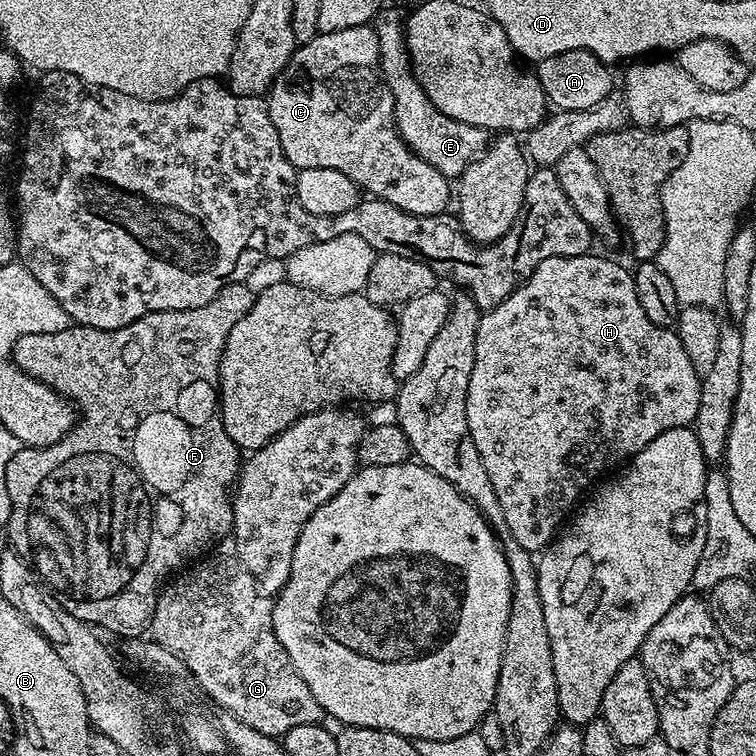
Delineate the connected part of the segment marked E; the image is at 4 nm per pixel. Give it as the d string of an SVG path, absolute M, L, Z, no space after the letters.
M387 8L377 12L374 27L378 34L380 75L388 83L388 89L394 98L396 128L408 149L418 158L422 158L422 162L430 162L430 166L434 166L438 174L458 178L489 147L490 133L486 128L470 126L466 122L450 118L434 106L434 102L426 94L426 90L422 90L412 72L408 47L404 45L405 17L402 12L400 16L398 9Z

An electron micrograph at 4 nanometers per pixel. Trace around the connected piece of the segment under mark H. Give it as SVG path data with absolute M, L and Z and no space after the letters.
M592 255L555 256L546 258L546 262L538 262L534 274L521 288L481 315L474 346L474 370L470 374L466 394L466 422L470 426L470 438L474 438L474 446L478 446L478 458L482 458L486 474L490 474L490 486L494 486L494 494L498 494L498 506L502 506L507 535L533 554L552 543L566 517L577 507L576 499L585 495L584 487L599 472L606 471L611 464L619 465L638 455L647 444L654 442L654 438L658 438L658 434L689 427L698 414L702 376L696 372L686 351L682 350L680 335L671 328L654 326L654 322L646 318L646 310L642 310L642 302L638 302L638 290L634 290L634 278L629 269L604 256Z

